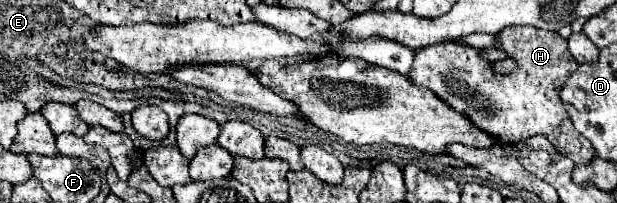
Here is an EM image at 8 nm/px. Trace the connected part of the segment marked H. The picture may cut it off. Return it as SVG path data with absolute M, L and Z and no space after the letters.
M504 28L496 34L496 48L504 50L516 62L514 72L496 72L492 62L480 56L480 48L448 42L416 52L408 80L430 88L442 102L464 114L482 132L500 140L500 144L516 144L544 134L562 156L568 156L576 164L588 164L594 158L594 148L574 128L558 96L568 76L578 68L576 60L564 52L564 38L556 32L540 32L536 28Z

